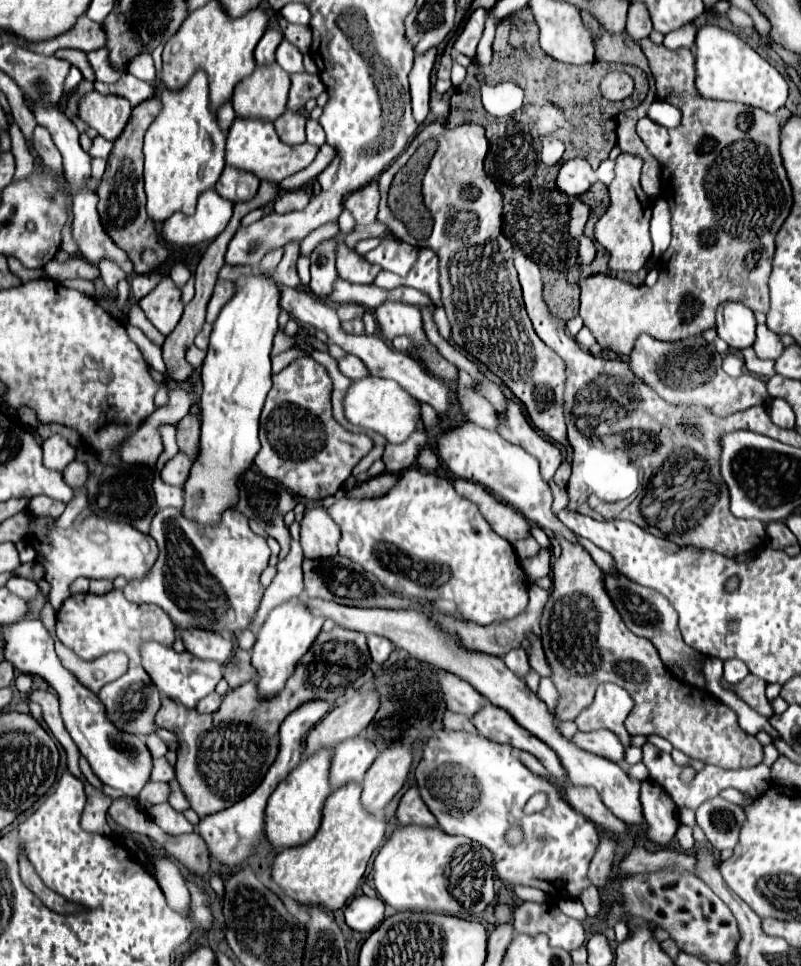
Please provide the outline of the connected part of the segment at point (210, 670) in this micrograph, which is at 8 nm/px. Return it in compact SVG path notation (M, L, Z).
M143 642L141 644L141 662L145 672L149 674L149 678L153 680L153 684L157 686L157 690L183 704L185 708L195 708L197 702L201 698L205 698L207 694L211 694L217 686L217 682L223 678L221 666L211 662L211 660L199 660L195 656L191 656L191 652L175 652L169 646L163 646L159 642Z

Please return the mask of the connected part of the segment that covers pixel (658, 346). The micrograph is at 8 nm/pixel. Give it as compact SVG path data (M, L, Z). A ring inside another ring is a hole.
M641 334L635 340L635 348L625 358L625 364L637 378L641 378L671 406L701 406L715 416L729 416L755 404L769 404L771 400L765 382L758 377L750 373L738 378L725 374L725 370L721 368L721 354L715 352L715 348L709 348L707 340L701 334L689 336L683 342L661 342L649 334Z

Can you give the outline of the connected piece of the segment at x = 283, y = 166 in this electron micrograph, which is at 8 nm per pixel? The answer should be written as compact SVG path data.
M237 116L227 132L227 150L225 150L227 160L225 162L231 166L237 166L237 168L243 168L247 172L257 172L257 176L261 180L281 182L283 178L307 168L315 160L317 152L319 152L319 148L308 142L297 146L283 144L275 132L273 122L269 122L269 120Z

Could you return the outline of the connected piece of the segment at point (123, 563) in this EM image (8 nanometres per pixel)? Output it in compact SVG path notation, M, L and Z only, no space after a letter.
M29 512L29 520L29 530L33 530L29 534L45 534L37 544L37 562L43 566L45 580L51 584L49 602L55 608L69 598L69 586L77 578L85 576L113 580L117 576L125 576L127 580L135 580L151 570L157 556L157 544L149 534L139 532L131 524L121 524L103 516L83 516L69 528L59 528L57 518L35 516L33 512Z

